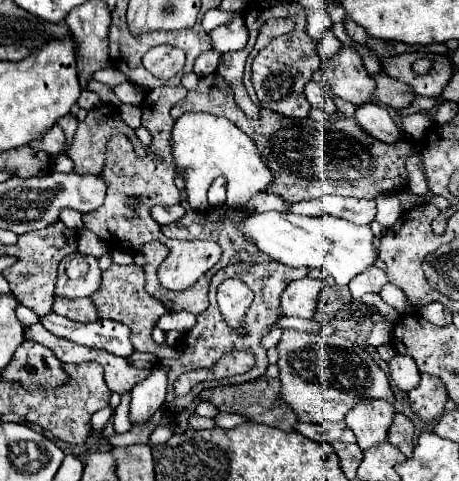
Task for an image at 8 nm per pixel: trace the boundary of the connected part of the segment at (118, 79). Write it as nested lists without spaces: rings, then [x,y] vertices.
[[[102,68],[102,70],[94,72],[94,80],[102,82],[102,84],[106,84],[106,86],[116,86],[116,84],[126,82],[128,78],[126,78],[120,70],[116,70],[116,68]]]

